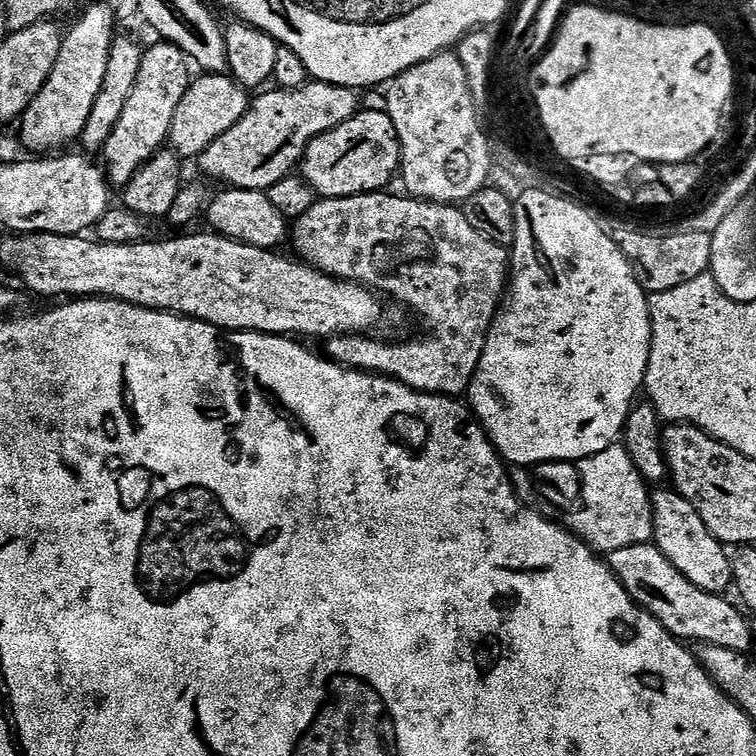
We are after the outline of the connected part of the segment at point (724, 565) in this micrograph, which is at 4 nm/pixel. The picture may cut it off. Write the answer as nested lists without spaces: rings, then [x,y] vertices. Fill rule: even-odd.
[[[660,486],[651,493],[652,521],[654,530],[652,540],[656,548],[670,558],[670,563],[685,578],[690,578],[698,590],[706,590],[715,596],[727,593],[733,587],[732,557],[710,530],[706,530],[706,522],[702,522],[702,514],[690,506],[690,502],[682,493],[668,486]],[[725,552],[725,553],[724,553]]]

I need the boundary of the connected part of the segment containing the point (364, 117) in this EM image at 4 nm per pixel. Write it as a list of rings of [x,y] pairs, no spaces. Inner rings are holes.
[[[361,110],[342,126],[314,138],[304,151],[302,175],[317,197],[333,200],[363,192],[383,192],[400,172],[400,143],[387,112]]]

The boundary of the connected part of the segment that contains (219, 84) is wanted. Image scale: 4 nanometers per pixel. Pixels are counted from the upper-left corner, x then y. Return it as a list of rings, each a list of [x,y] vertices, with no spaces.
[[[200,74],[186,90],[174,122],[170,126],[168,144],[181,158],[198,158],[216,138],[238,123],[248,112],[249,93],[228,74]]]

